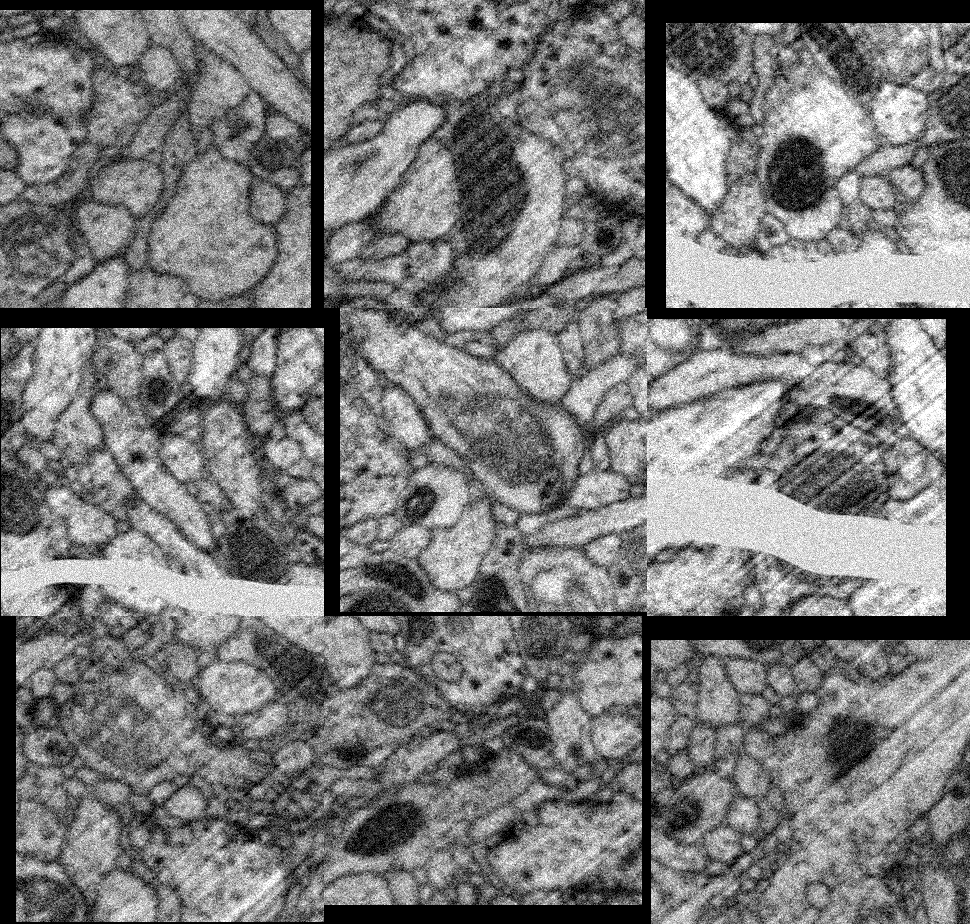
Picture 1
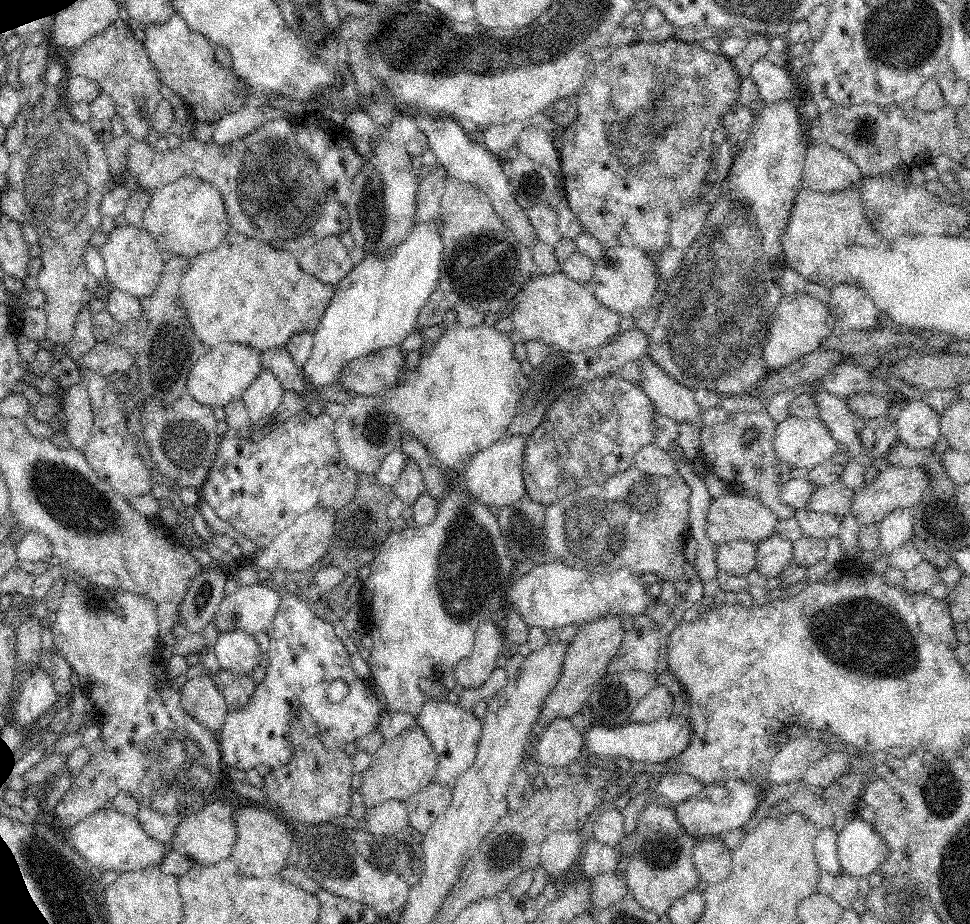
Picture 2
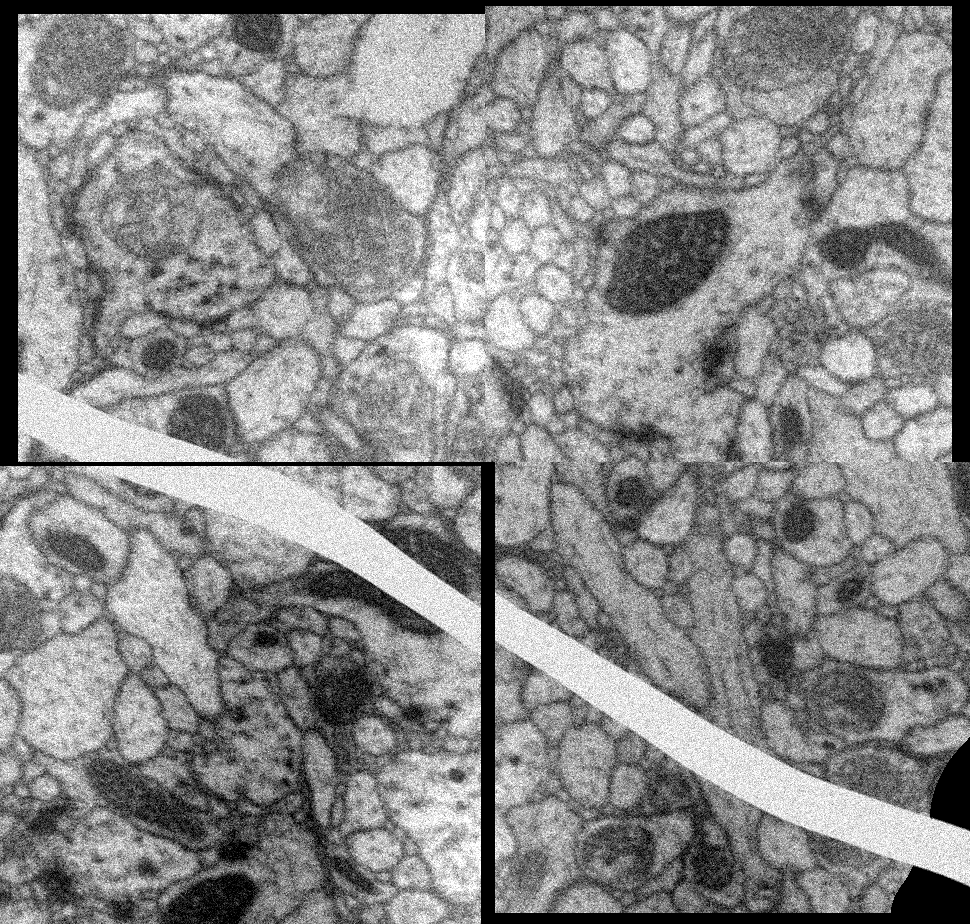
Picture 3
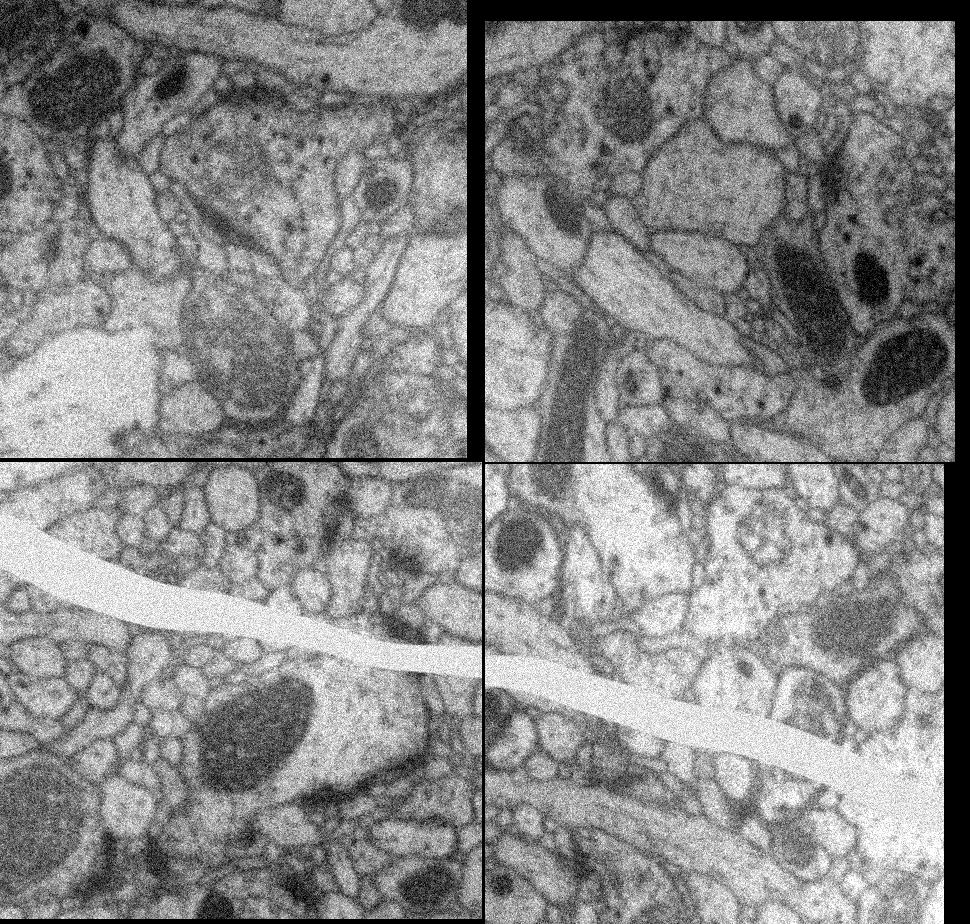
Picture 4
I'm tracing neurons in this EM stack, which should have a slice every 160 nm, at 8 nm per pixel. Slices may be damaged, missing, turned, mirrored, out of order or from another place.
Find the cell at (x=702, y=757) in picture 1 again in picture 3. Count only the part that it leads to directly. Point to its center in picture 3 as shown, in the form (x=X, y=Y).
(x=536, y=210)

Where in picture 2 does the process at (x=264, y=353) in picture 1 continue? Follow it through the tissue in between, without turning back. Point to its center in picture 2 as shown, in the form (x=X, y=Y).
(x=675, y=789)

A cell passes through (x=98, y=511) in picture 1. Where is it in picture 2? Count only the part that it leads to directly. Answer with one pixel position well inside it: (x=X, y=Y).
(x=475, y=669)

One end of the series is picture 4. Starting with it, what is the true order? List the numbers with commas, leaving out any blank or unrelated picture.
4, 3, 2, 1

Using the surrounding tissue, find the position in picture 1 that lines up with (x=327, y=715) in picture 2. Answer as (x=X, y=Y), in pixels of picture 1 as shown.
(x=46, y=87)

